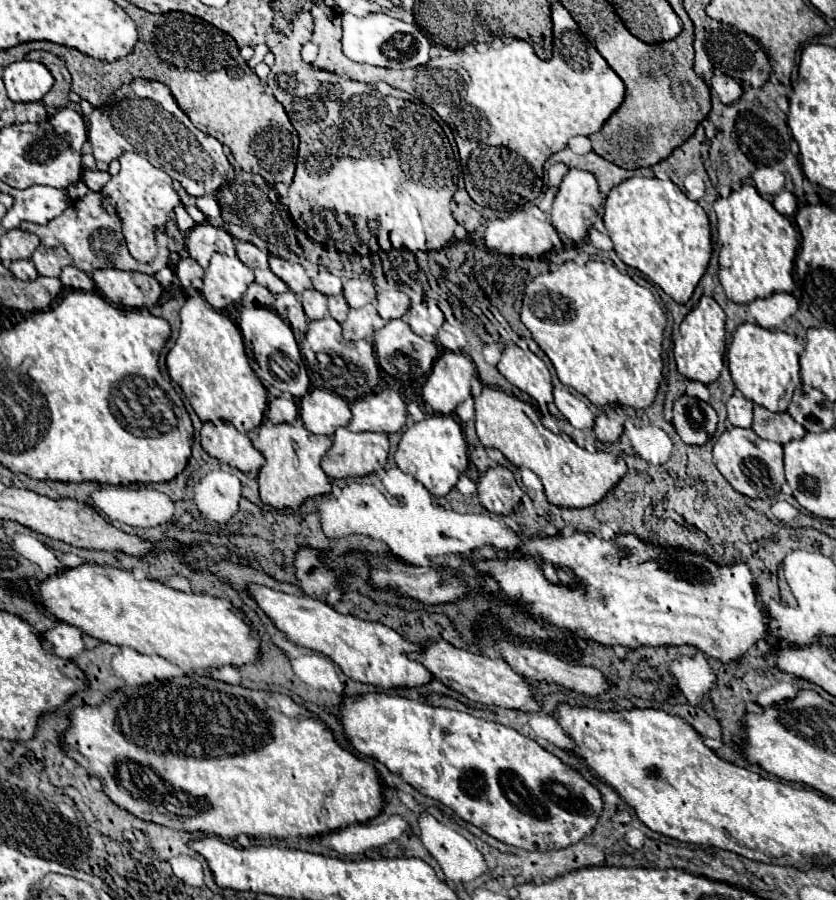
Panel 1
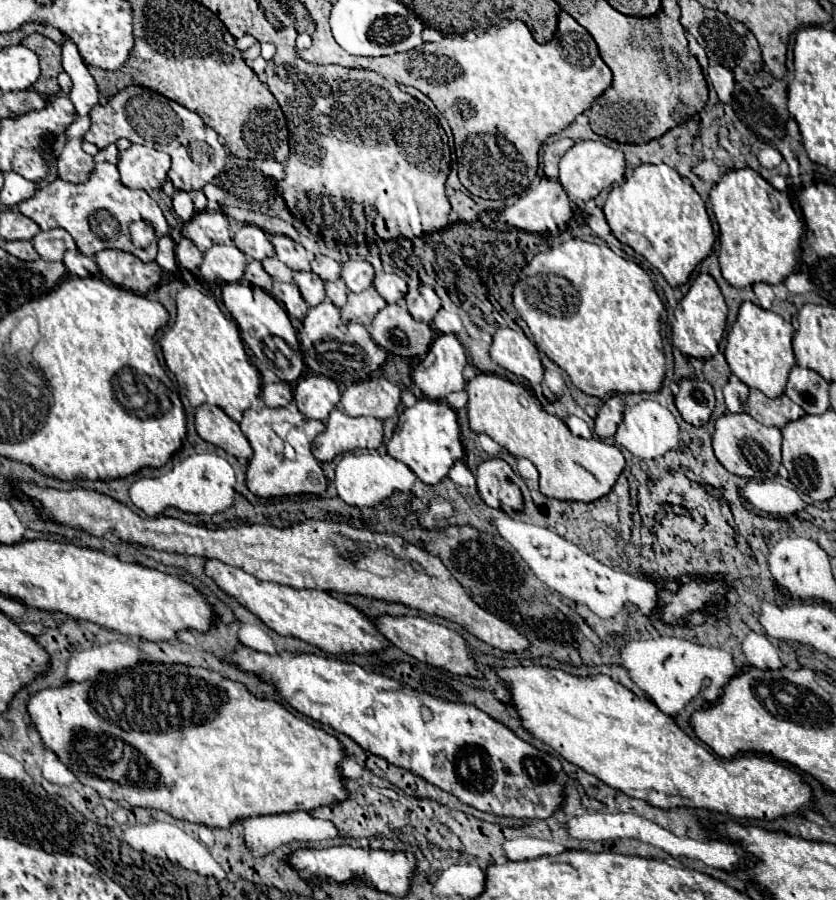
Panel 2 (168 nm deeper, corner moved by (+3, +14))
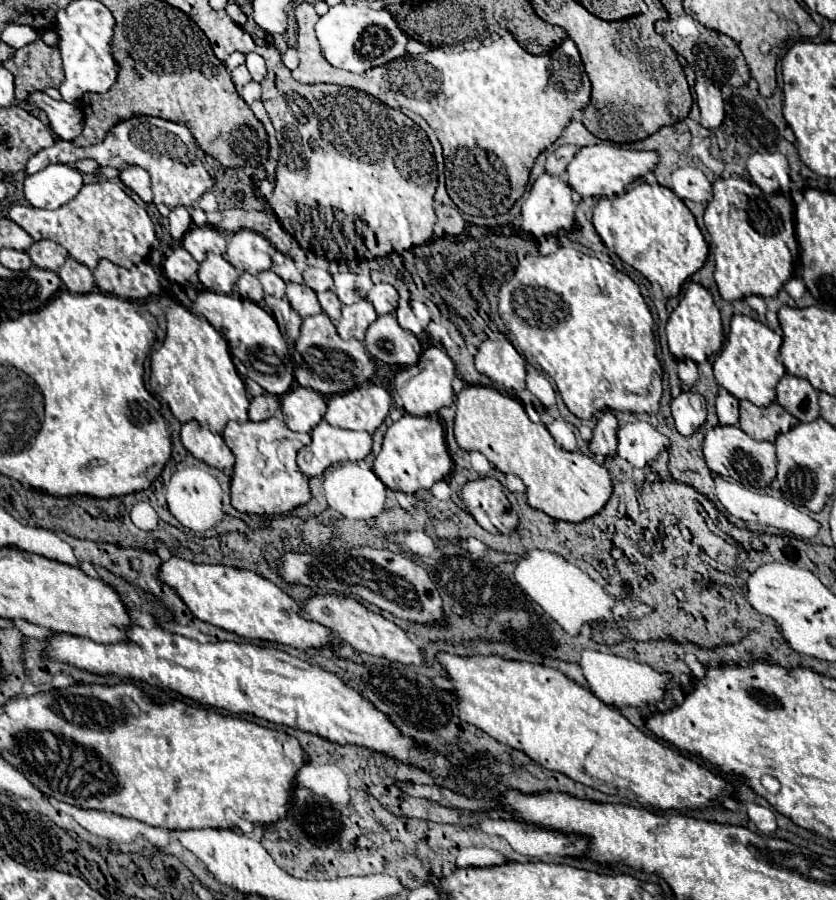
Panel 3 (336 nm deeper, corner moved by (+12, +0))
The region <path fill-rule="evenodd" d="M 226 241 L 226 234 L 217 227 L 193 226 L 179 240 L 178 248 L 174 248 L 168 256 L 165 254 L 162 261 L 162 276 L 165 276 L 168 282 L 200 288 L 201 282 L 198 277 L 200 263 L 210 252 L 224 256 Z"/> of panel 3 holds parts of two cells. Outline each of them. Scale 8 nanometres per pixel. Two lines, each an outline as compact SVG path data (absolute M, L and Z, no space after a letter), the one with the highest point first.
M193 226L186 235L179 240L179 244L190 252L196 262L202 263L210 252L225 255L227 242L226 234L217 227L196 227Z
M178 244L170 254L167 253L162 261L162 276L167 278L168 282L177 282L179 285L191 285L200 288L201 282L198 277L200 263L194 260L190 252Z

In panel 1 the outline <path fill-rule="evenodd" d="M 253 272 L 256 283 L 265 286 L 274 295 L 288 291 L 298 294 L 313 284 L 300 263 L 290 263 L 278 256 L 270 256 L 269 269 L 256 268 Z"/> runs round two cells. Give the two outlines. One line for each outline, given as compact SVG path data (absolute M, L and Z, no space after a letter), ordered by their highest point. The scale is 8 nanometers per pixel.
M270 256L269 270L272 270L274 275L288 284L290 291L296 294L306 291L306 288L310 288L313 284L310 282L310 278L306 276L306 270L300 263L290 263L289 260L284 260L284 258Z
M256 268L253 269L253 272L255 274L256 283L265 286L272 294L278 295L290 291L288 284L285 284L281 278L274 275L272 270Z

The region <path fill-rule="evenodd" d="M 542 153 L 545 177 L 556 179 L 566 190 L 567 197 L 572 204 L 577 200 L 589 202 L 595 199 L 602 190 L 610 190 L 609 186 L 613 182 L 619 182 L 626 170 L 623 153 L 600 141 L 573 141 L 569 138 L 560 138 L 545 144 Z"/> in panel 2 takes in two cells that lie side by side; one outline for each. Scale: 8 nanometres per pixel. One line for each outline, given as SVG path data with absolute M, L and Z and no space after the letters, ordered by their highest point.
M560 138L543 146L543 172L545 172L546 178L558 178L559 161L573 145L575 145L575 141L569 138Z
M575 141L575 145L559 161L559 174L556 181L566 190L567 197L572 204L577 200L589 202L595 199L602 190L610 190L609 186L613 182L619 182L623 178L625 168L625 158L620 150L610 148L600 141Z

